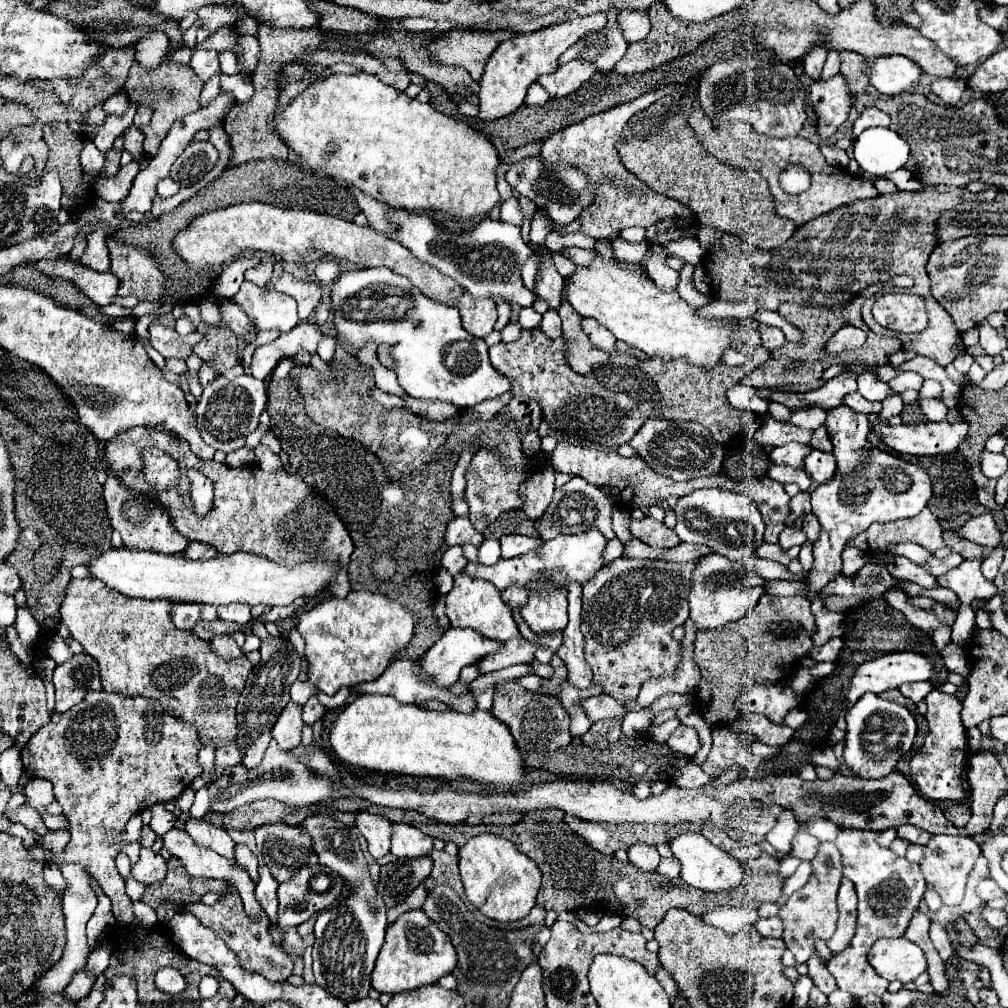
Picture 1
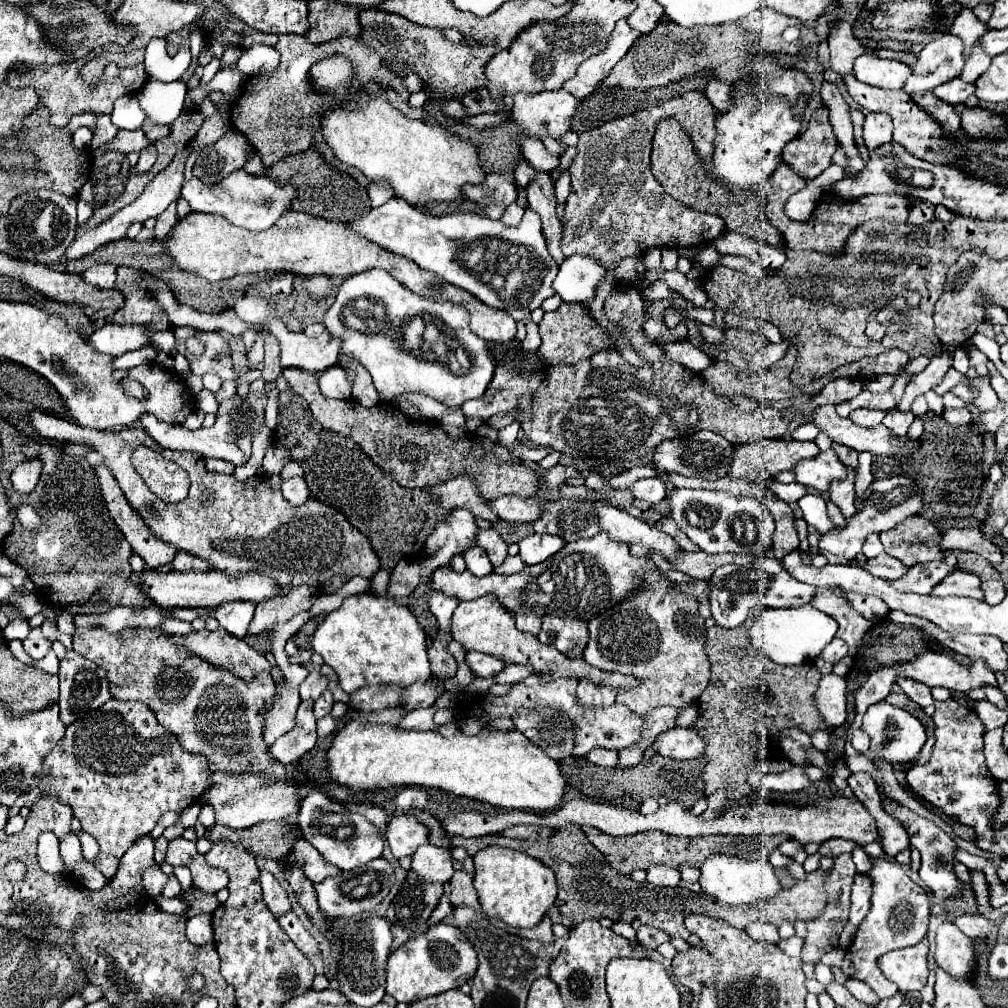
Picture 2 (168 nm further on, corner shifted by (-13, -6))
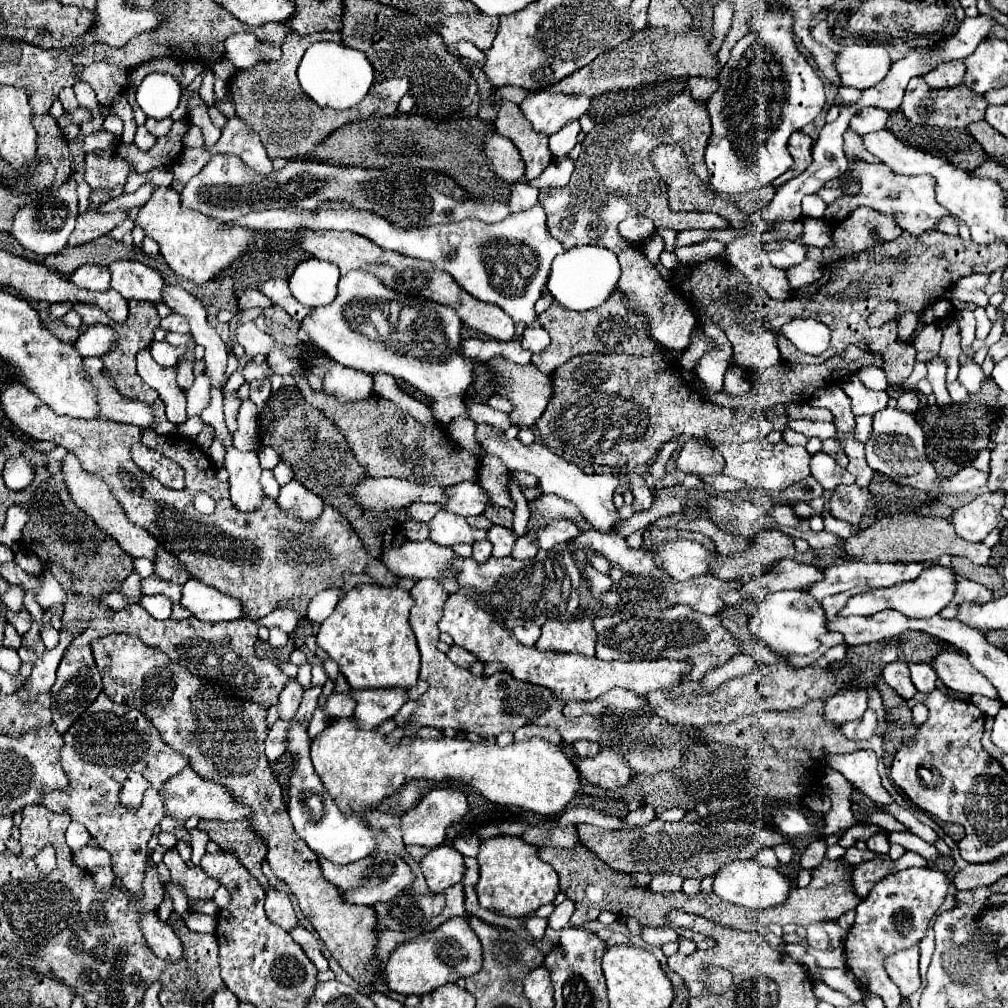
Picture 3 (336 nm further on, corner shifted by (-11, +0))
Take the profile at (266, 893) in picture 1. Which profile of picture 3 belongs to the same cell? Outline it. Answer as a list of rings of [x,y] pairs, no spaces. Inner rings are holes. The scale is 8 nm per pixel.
[[[297,924],[295,928],[291,928],[289,930],[289,936],[305,950],[305,954],[309,956],[309,960],[317,966],[317,970],[327,970],[327,960],[325,960],[325,956],[321,954],[321,948],[319,948],[319,942],[317,942],[317,938],[309,932],[309,930],[305,930],[301,924]]]

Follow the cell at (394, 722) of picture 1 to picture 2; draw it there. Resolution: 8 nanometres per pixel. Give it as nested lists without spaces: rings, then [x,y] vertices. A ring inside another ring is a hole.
[[[351,720],[331,742],[327,750],[327,772],[331,780],[339,786],[353,790],[381,790],[391,786],[425,786],[425,788],[441,788],[457,796],[469,796],[481,802],[487,802],[497,808],[521,808],[529,812],[551,812],[561,804],[565,778],[561,776],[559,762],[549,758],[543,750],[539,750],[533,742],[529,742],[519,730],[501,732],[489,728],[481,732],[481,736],[467,736],[463,732],[453,738],[445,738],[439,732],[415,732],[415,730],[399,730],[389,724],[369,724]]]

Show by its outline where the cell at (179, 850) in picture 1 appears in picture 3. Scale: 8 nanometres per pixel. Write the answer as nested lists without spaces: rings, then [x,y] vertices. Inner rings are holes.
[[[169,848],[165,852],[163,862],[171,872],[171,880],[179,882],[185,888],[189,900],[211,900],[221,884],[217,878],[207,876],[201,866],[185,864],[175,848]]]

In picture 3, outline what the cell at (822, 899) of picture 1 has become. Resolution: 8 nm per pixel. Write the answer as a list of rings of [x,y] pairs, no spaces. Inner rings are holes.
[[[825,920],[823,922],[817,922],[813,926],[807,926],[807,942],[811,948],[817,948],[817,950],[827,950],[829,948],[829,938],[827,938],[827,932],[825,932]]]

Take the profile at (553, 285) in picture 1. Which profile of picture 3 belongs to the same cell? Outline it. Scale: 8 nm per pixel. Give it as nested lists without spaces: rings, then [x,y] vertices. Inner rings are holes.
[[[501,102],[495,128],[501,136],[509,138],[521,152],[521,158],[525,160],[525,180],[535,180],[549,164],[549,148],[547,148],[547,136],[533,132],[529,128],[529,122],[525,116],[521,116],[521,110],[513,102]]]

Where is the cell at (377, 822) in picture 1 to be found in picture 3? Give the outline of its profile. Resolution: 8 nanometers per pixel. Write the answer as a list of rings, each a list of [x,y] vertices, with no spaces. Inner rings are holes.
[[[445,788],[445,790],[431,790],[429,794],[423,796],[419,806],[413,810],[405,812],[401,816],[401,834],[403,834],[403,844],[419,844],[419,846],[439,846],[445,840],[445,830],[457,822],[463,814],[467,812],[467,798],[463,792],[455,788]]]

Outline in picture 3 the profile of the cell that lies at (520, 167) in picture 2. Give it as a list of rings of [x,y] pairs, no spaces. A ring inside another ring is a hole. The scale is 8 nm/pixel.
[[[493,134],[485,138],[485,154],[491,160],[495,172],[507,180],[507,182],[519,182],[523,178],[525,172],[525,162],[517,150],[517,146],[513,146],[511,140]]]

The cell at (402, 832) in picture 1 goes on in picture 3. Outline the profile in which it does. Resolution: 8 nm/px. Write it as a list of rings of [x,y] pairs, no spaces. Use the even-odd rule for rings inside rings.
[[[441,844],[441,846],[433,848],[419,862],[419,866],[421,866],[421,872],[423,872],[431,892],[443,892],[449,886],[461,882],[463,872],[465,872],[463,856],[447,844]]]

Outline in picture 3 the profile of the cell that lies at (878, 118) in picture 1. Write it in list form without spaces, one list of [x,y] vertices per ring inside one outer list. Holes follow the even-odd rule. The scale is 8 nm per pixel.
[[[863,108],[861,112],[857,112],[853,116],[853,120],[849,122],[849,126],[865,136],[869,132],[877,132],[877,130],[883,130],[887,126],[887,118],[889,118],[889,112],[887,110],[881,110],[881,108]]]

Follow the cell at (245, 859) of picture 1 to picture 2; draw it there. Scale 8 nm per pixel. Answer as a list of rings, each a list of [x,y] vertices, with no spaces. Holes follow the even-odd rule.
[[[261,872],[261,886],[263,886],[263,900],[275,918],[291,910],[287,892],[283,890],[283,886],[277,882],[277,878],[271,872]]]

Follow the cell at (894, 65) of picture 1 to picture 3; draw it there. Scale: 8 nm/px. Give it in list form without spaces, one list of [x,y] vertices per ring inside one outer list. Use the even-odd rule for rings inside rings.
[[[883,44],[847,46],[841,54],[837,54],[835,66],[841,74],[843,86],[863,90],[875,86],[889,74],[891,58]]]

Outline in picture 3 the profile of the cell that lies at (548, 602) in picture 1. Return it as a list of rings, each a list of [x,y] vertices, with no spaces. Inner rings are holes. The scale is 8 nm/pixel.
[[[589,618],[561,622],[547,620],[541,628],[541,636],[537,640],[539,650],[551,652],[577,652],[585,656],[595,656],[595,630]]]

